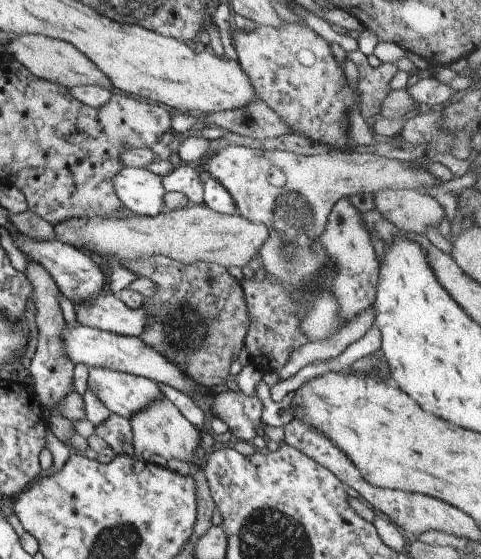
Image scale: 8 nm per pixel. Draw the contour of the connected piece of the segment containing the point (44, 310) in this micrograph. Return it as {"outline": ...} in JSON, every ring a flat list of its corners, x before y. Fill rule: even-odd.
{"outline":[[27,259,26,273,25,277,30,281,32,285,32,301,34,301,34,309,36,310,35,321,36,321,36,346,34,347,34,355,30,359,30,363,26,370,25,374,29,374,34,383,32,385,32,392,35,394,35,397,38,399,38,402,41,405,44,405,50,413,48,413,48,426,50,431,54,433,54,437,68,446,70,437,74,433,72,429,72,423,62,417,54,407,64,399,64,393,68,395,74,391,72,389,72,371,74,365,70,363,70,359,66,357,64,353,64,343,62,343,62,329,64,329,64,321,60,307,58,307,58,289,55,285,52,277,48,275,36,261,32,259]]}

